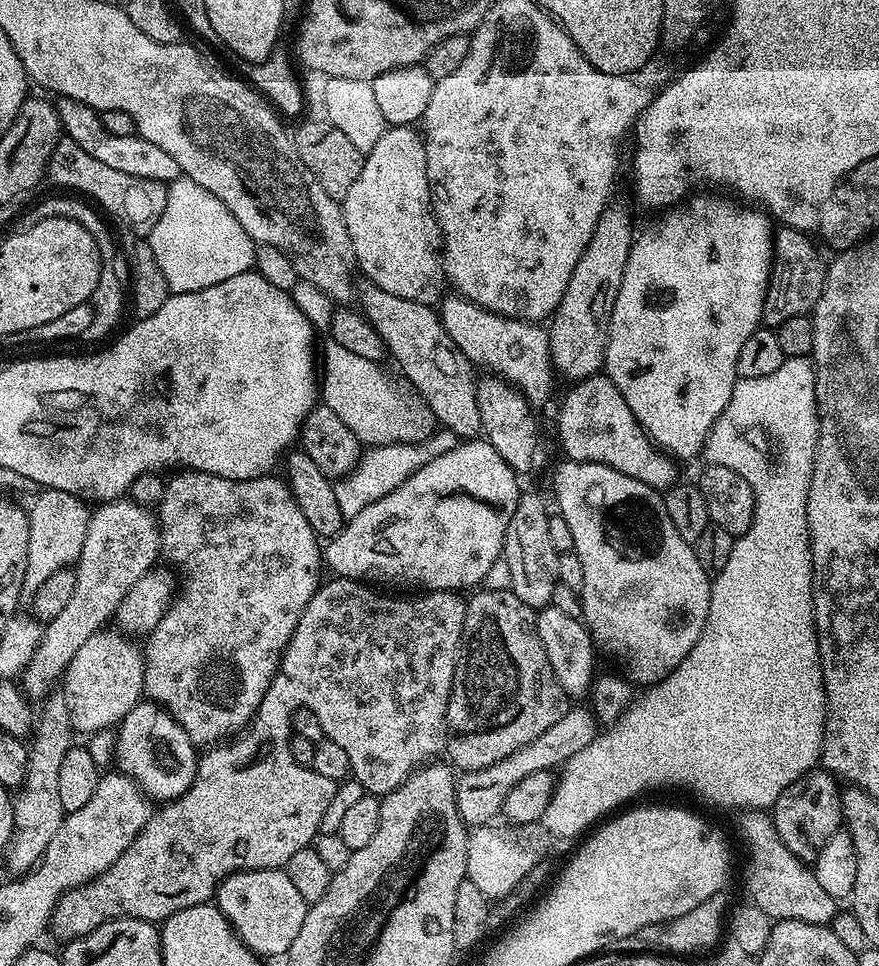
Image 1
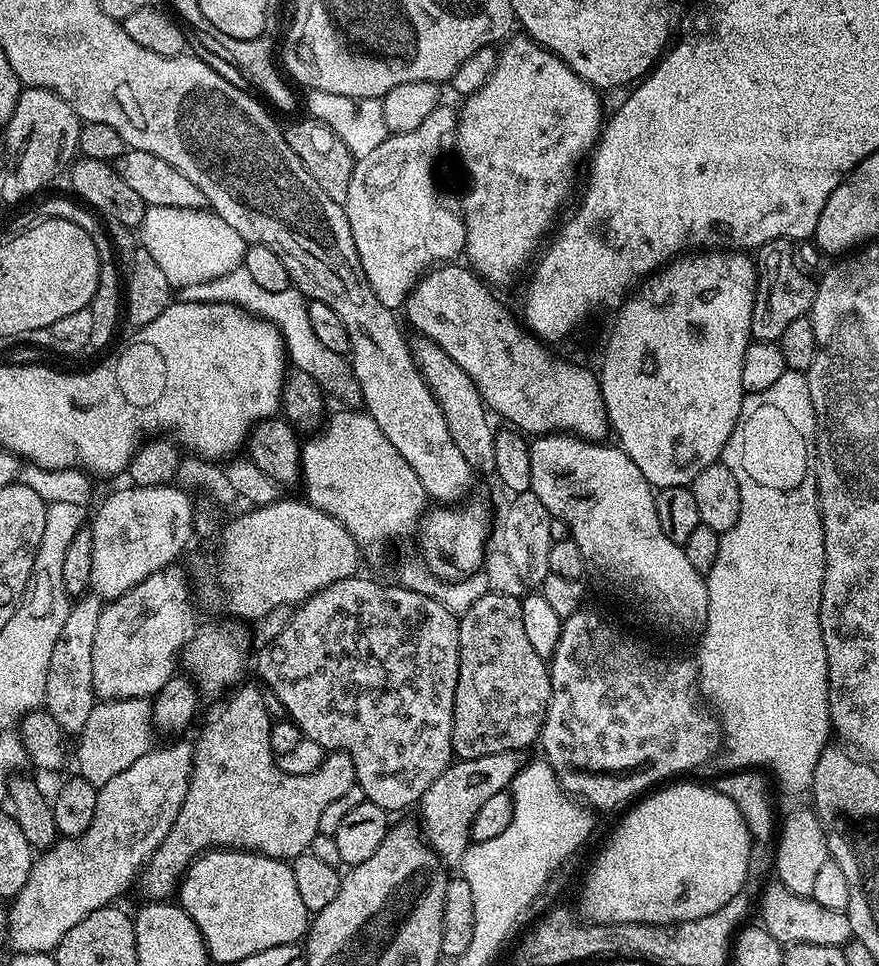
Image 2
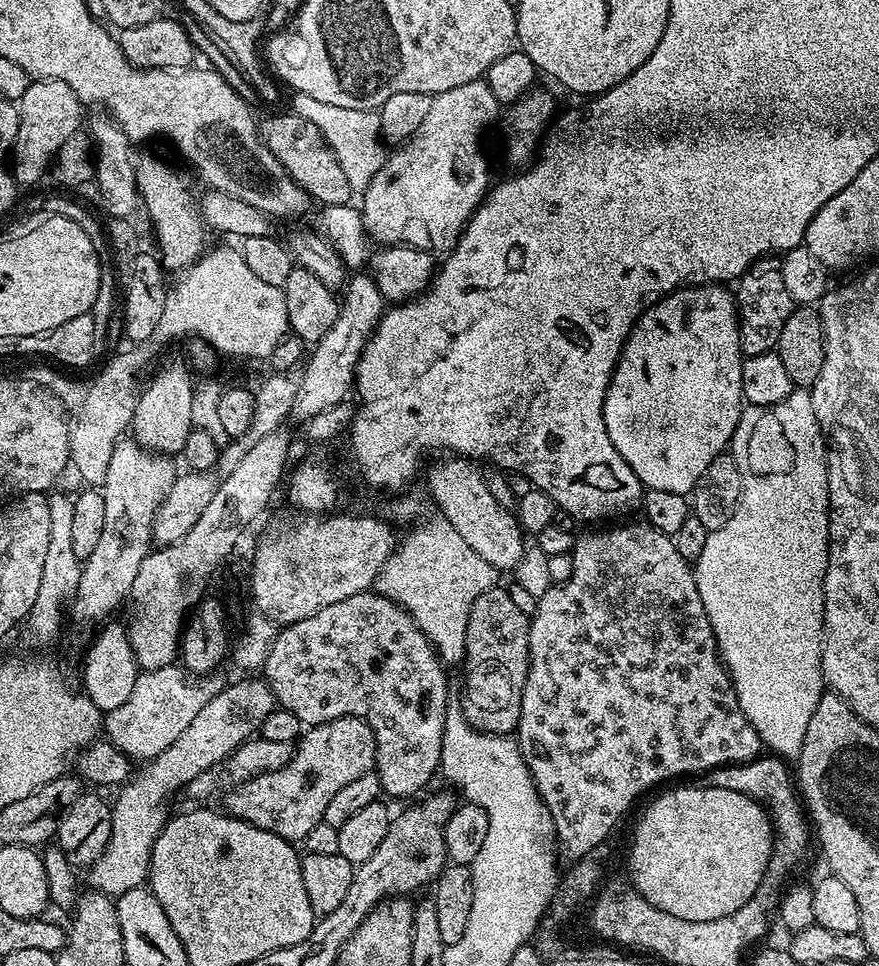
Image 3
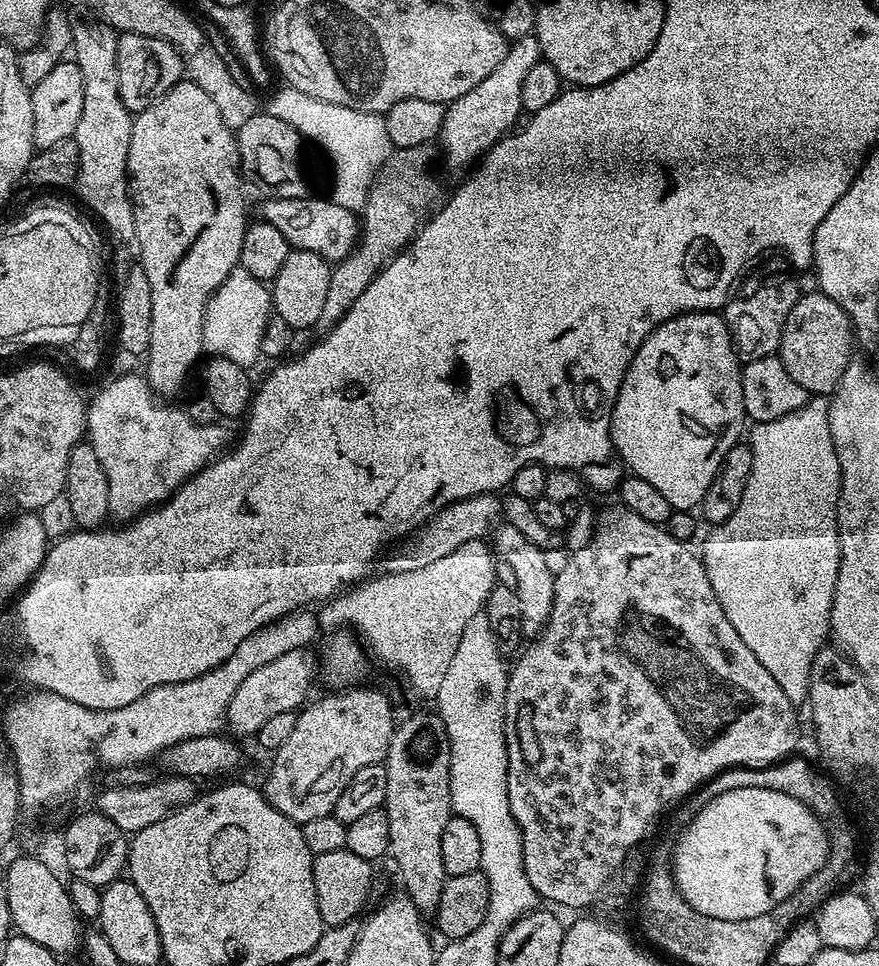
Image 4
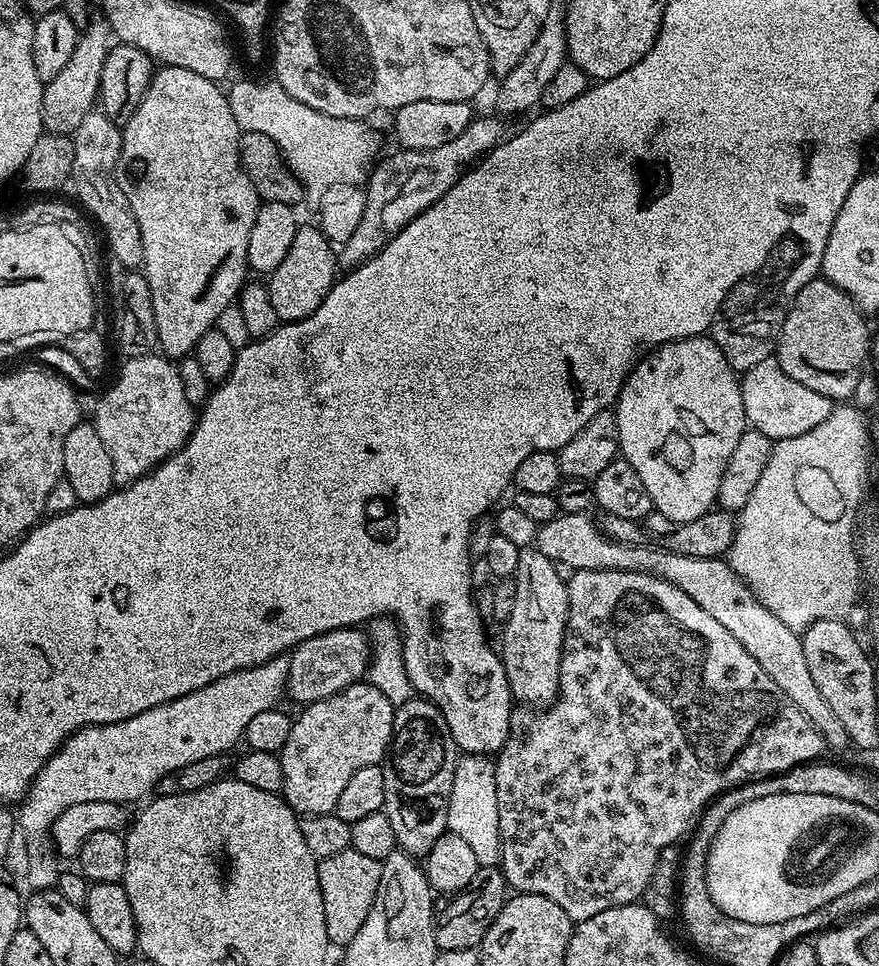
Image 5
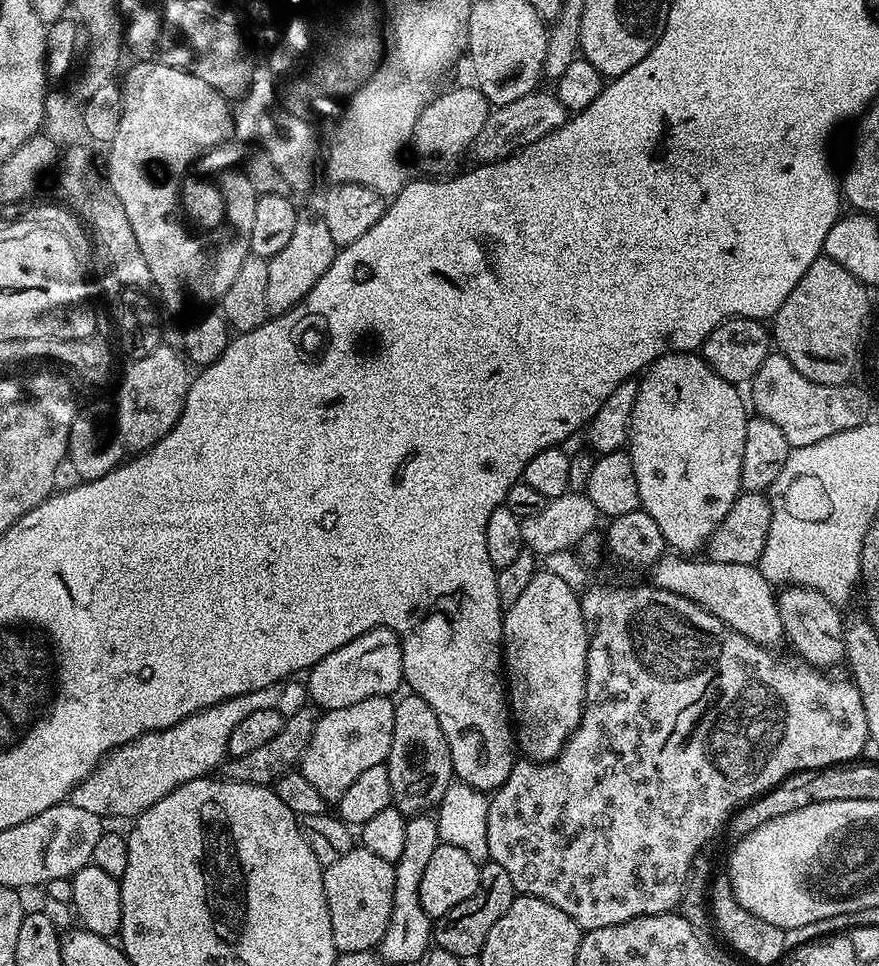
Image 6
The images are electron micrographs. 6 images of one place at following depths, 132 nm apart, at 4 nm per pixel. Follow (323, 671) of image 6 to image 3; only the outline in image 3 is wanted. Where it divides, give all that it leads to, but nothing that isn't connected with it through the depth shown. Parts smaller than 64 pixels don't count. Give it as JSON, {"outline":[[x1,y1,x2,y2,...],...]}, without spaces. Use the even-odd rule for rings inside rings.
{"outline":[[244,679,248,680,229,683,195,715,190,726,166,750,147,761,146,766,141,767,144,769,141,772,139,769,117,791,121,792,117,794,116,800,111,801,110,842,106,842,102,858,95,860,86,872,92,883,89,885,95,891,115,898,126,894,126,890,141,887,148,878,154,842,170,819,168,796,174,795,179,788,180,791,187,789,188,784,198,778,198,774,226,760,234,749,259,733,262,722,266,722,266,714,277,707,276,697,263,679]]}

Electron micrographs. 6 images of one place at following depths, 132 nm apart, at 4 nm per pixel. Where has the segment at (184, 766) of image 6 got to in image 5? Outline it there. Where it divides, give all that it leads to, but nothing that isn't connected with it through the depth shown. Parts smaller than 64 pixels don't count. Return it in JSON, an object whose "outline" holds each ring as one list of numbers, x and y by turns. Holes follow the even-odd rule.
{"outline":[[275,656,273,660,267,660,264,664,259,664,253,668,243,668,234,674,226,674,219,676,214,682,210,682,206,686,202,686,198,690,194,690,190,694,186,694,182,698,174,698,165,704,154,706,150,710,142,710,142,714,134,714,130,718,126,718,122,722,114,722,113,724,90,724,86,728,80,728,73,736,69,736,60,749,46,760,38,774,32,779,32,785,28,787,28,794,24,797,22,803,19,805,18,811,18,828,24,831,24,844,28,847,28,864,32,867,32,872,36,876,40,876,44,872,44,840,46,844,46,833,51,829,52,824,58,818,58,814,62,814,62,810,70,810,70,806,79,806,82,802,114,802,121,806,129,806,135,800,143,801,149,795,148,791,155,789,160,779,163,776,177,771,182,766,187,766,190,762,198,762,198,758,210,758,211,756,223,756,231,753,231,748,243,741,244,731,246,726,250,723,257,714,262,714,262,710,270,710,277,707,281,702,280,699,285,699,286,689,288,687,288,671,290,670,290,662,288,656]]}

